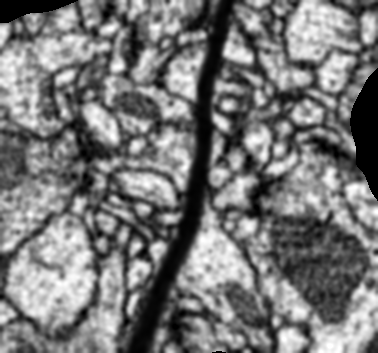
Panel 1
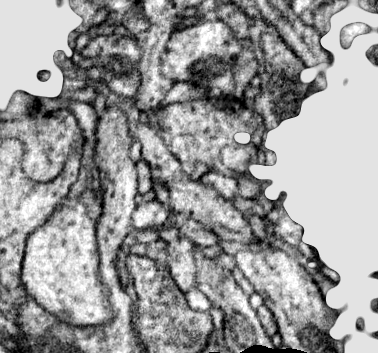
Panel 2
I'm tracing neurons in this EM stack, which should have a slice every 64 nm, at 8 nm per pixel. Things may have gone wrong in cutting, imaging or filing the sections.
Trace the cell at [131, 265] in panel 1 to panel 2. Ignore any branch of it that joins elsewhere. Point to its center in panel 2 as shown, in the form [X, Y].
[150, 213]

